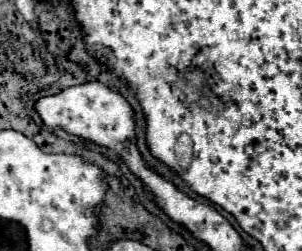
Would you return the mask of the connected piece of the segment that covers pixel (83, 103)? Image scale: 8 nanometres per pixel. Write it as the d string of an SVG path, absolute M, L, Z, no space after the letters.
M87 82L79 86L63 88L57 94L43 96L35 102L35 112L49 128L61 128L73 136L91 140L99 146L107 146L113 150L123 162L139 162L139 150L135 146L135 122L133 122L133 110L127 104L127 100L103 86L101 82Z

